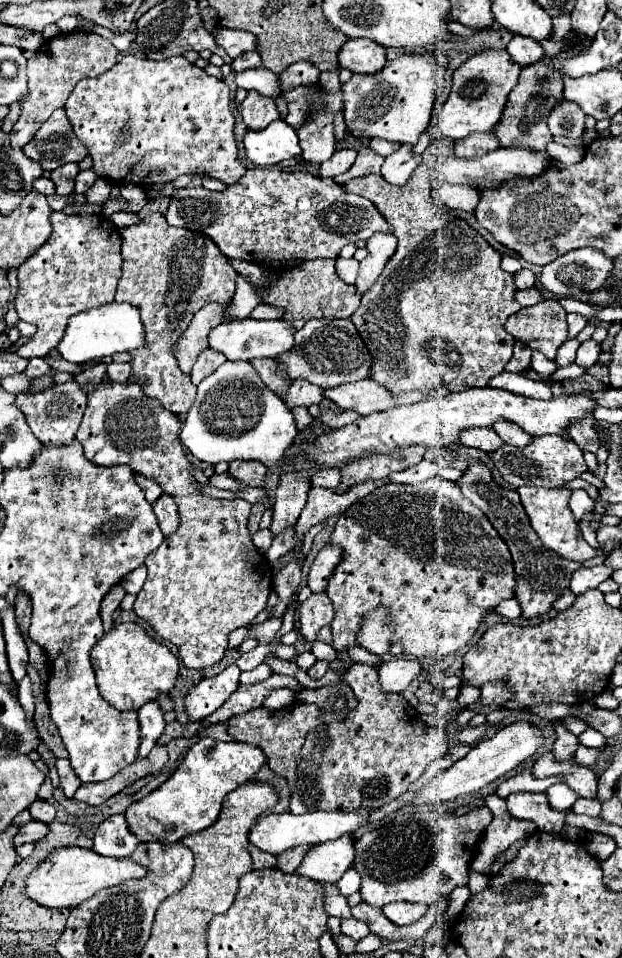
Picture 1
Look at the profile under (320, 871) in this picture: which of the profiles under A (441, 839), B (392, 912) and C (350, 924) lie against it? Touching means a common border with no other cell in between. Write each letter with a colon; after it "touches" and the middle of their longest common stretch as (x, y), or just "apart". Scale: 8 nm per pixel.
A: touches (355, 853)
B: apart
C: apart

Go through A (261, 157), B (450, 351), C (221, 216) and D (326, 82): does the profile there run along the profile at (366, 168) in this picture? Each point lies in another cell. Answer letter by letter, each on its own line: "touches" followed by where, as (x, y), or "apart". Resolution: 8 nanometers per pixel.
A: apart
B: touches (360, 176)
C: touches (337, 183)
D: apart

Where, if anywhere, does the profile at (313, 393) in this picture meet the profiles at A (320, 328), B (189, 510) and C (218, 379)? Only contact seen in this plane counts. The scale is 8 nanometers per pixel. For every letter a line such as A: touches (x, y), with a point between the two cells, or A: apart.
A: touches (309, 382)
B: apart
C: touches (286, 404)

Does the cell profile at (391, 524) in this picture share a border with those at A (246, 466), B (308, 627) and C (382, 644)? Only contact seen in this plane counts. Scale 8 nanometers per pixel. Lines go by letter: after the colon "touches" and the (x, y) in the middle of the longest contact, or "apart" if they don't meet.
A: apart
B: touches (332, 606)
C: touches (387, 619)

